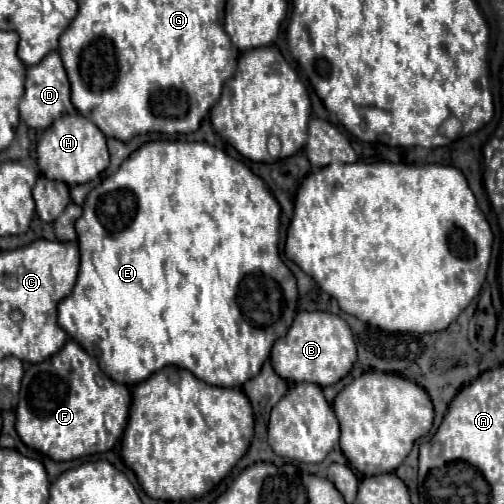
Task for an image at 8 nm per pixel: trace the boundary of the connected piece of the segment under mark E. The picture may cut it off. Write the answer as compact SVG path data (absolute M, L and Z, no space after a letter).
M146 141L138 147L118 171L106 177L98 187L94 187L84 203L84 213L76 221L76 233L80 243L80 271L76 285L68 297L58 303L58 325L78 341L92 357L98 359L102 371L110 379L124 383L128 387L148 379L154 371L164 365L176 365L192 371L198 379L216 385L216 387L242 387L244 381L252 379L262 363L268 359L272 343L276 337L286 335L298 305L296 277L280 259L280 205L272 197L264 179L252 173L242 161L230 157L226 151L210 143L186 143L186 141Z

